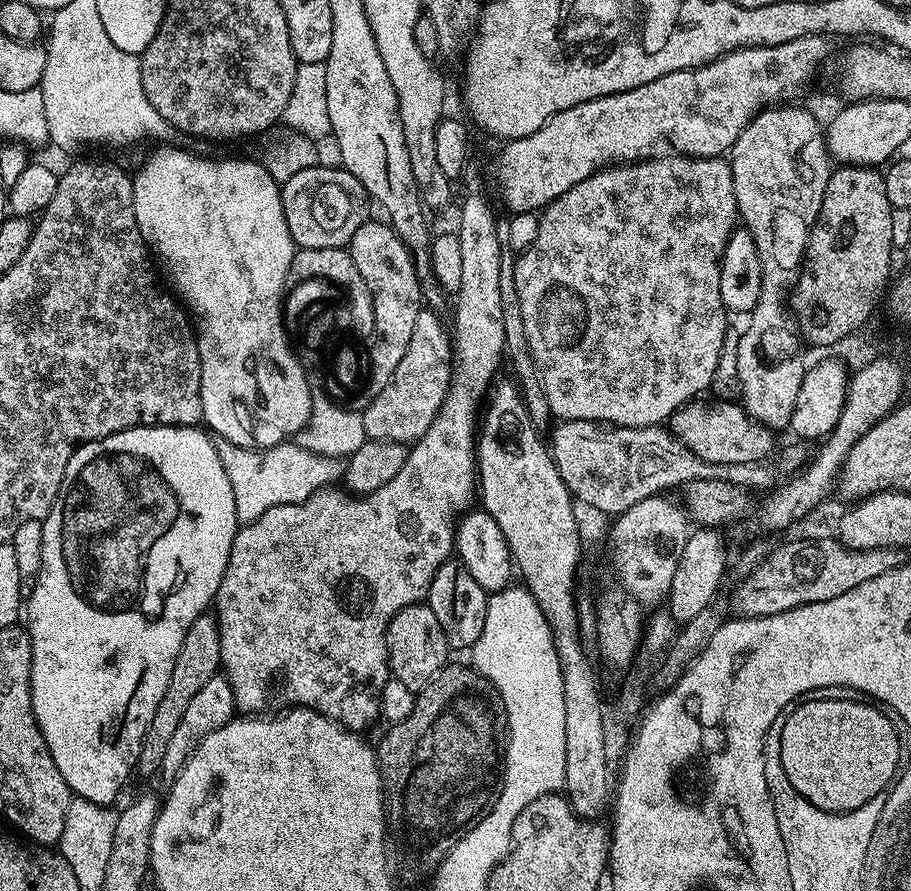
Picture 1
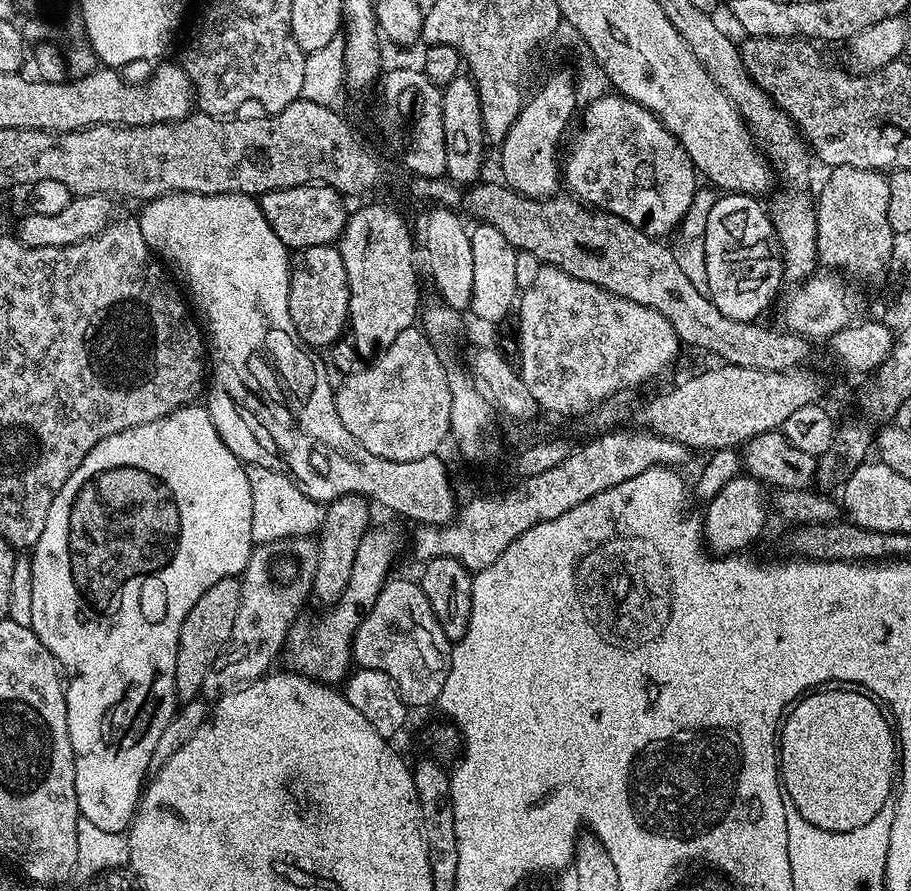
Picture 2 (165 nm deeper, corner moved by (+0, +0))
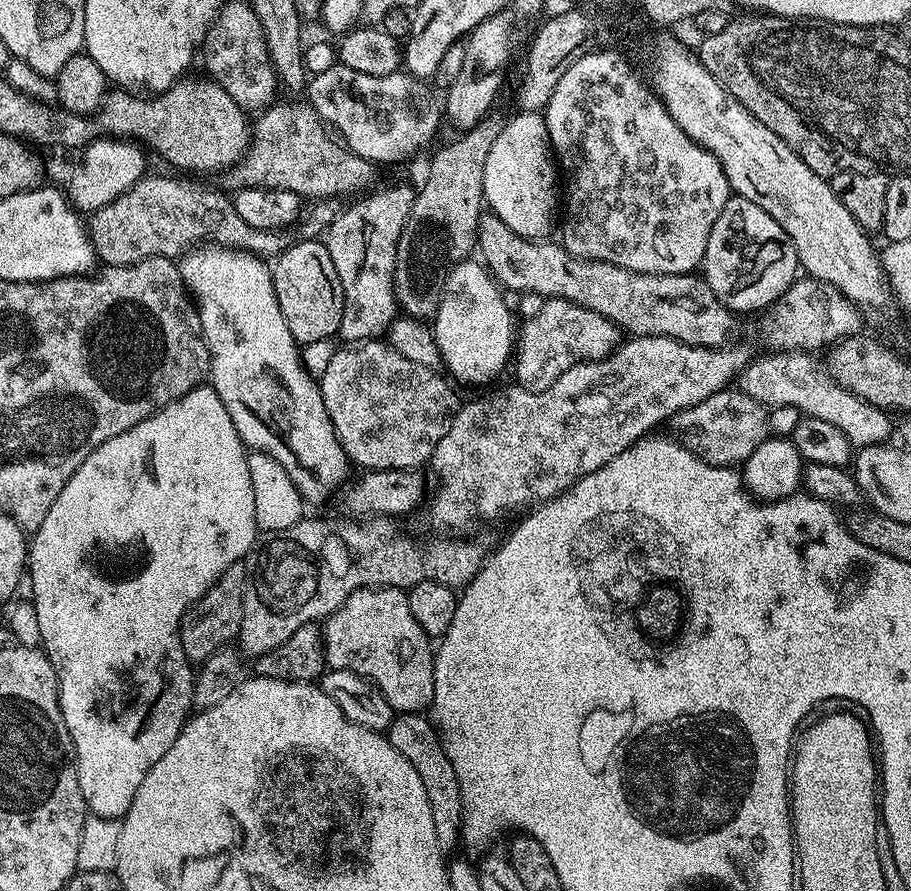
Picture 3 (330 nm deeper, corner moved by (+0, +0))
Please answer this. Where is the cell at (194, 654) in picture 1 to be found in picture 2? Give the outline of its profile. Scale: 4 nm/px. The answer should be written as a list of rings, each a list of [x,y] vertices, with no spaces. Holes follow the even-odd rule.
[[[235,576],[222,578],[222,582],[214,582],[198,602],[194,602],[194,610],[186,614],[186,622],[182,622],[182,630],[178,638],[176,651],[176,699],[180,702],[195,700],[202,693],[202,682],[206,682],[206,674],[214,666],[218,654],[226,646],[230,638],[230,630],[234,630],[234,618],[238,615],[240,601],[240,580]]]

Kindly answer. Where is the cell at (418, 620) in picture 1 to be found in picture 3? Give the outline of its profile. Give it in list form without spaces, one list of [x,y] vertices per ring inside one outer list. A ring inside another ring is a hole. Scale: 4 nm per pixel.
[[[359,588],[346,598],[346,602],[342,602],[338,611],[323,621],[322,631],[324,659],[329,669],[350,670],[372,681],[386,702],[390,702],[393,713],[423,713],[431,709],[434,648],[410,611],[405,589]]]

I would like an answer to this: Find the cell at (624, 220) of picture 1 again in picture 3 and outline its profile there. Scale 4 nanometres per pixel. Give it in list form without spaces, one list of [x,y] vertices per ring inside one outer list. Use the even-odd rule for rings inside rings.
[[[549,300],[539,311],[537,317],[530,317],[523,321],[524,329],[519,329],[518,343],[514,348],[514,368],[516,364],[515,383],[531,392],[546,390],[559,376],[566,374],[576,364],[583,364],[586,360],[600,360],[608,356],[622,343],[622,330],[602,314],[594,314],[594,310],[586,310],[569,300]]]

